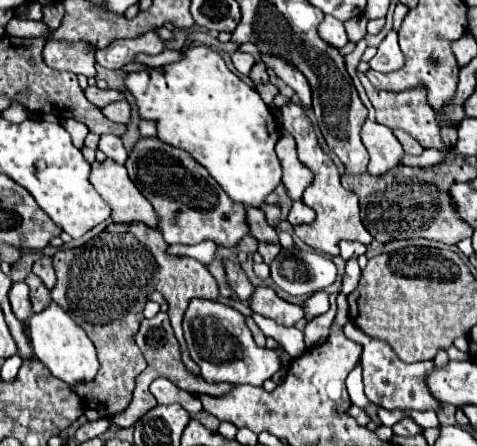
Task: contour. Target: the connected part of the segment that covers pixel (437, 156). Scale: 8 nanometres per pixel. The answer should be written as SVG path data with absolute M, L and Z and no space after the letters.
M430 148L425 149L420 156L412 156L404 154L402 157L402 164L410 167L427 168L444 161L444 154L441 151Z

